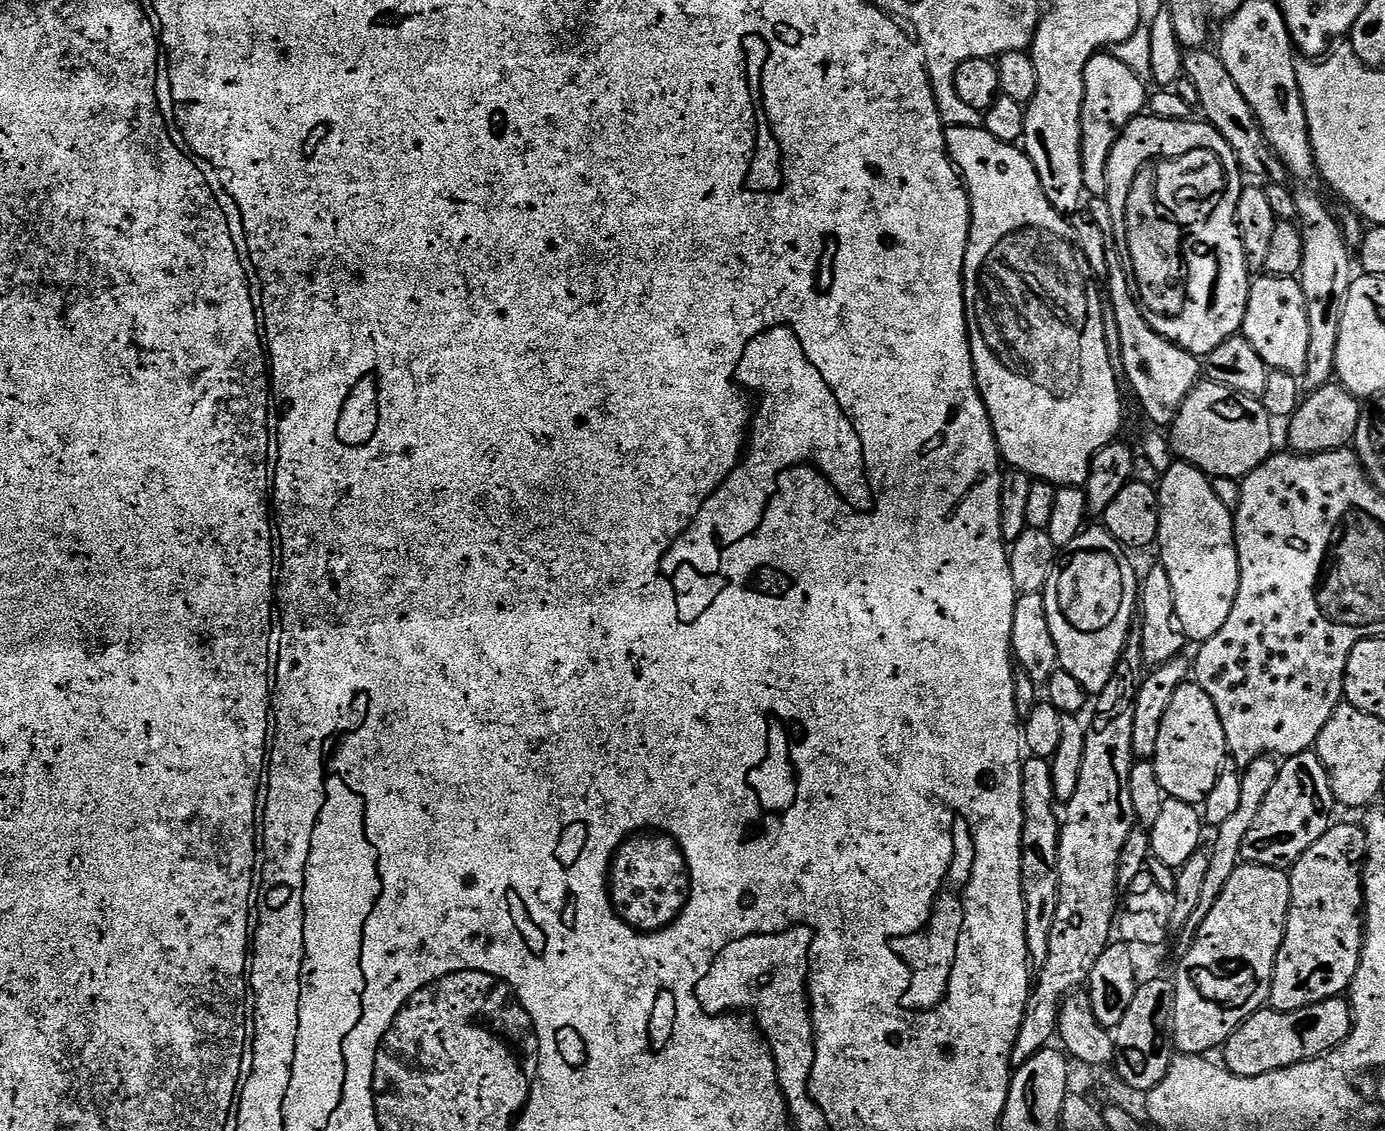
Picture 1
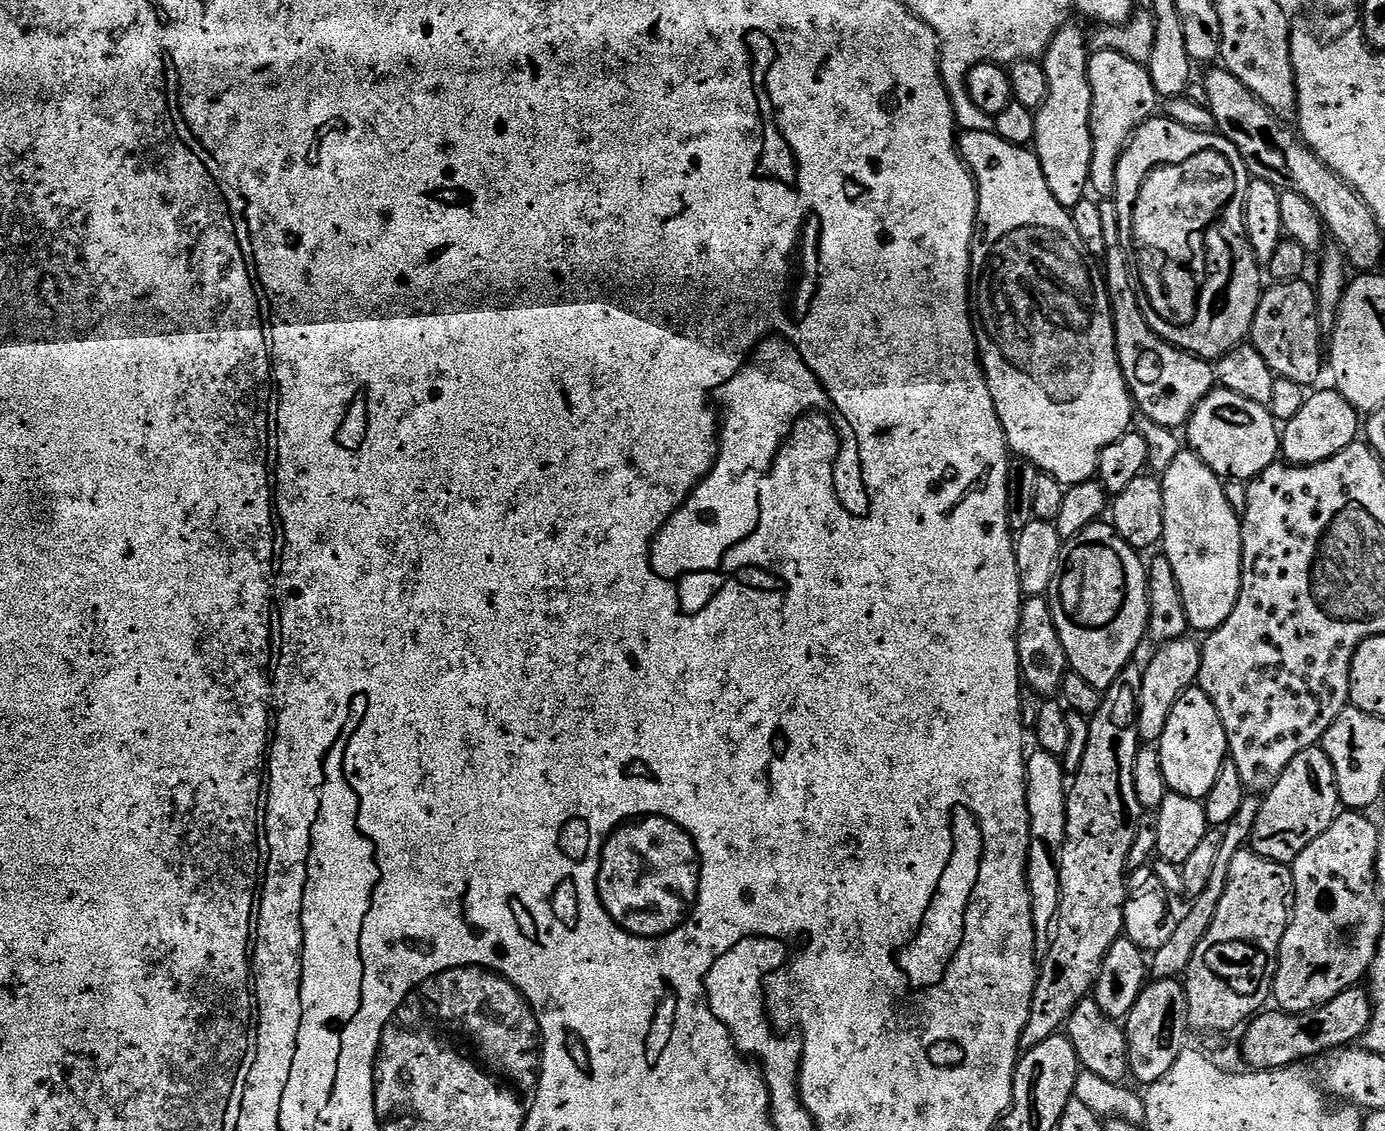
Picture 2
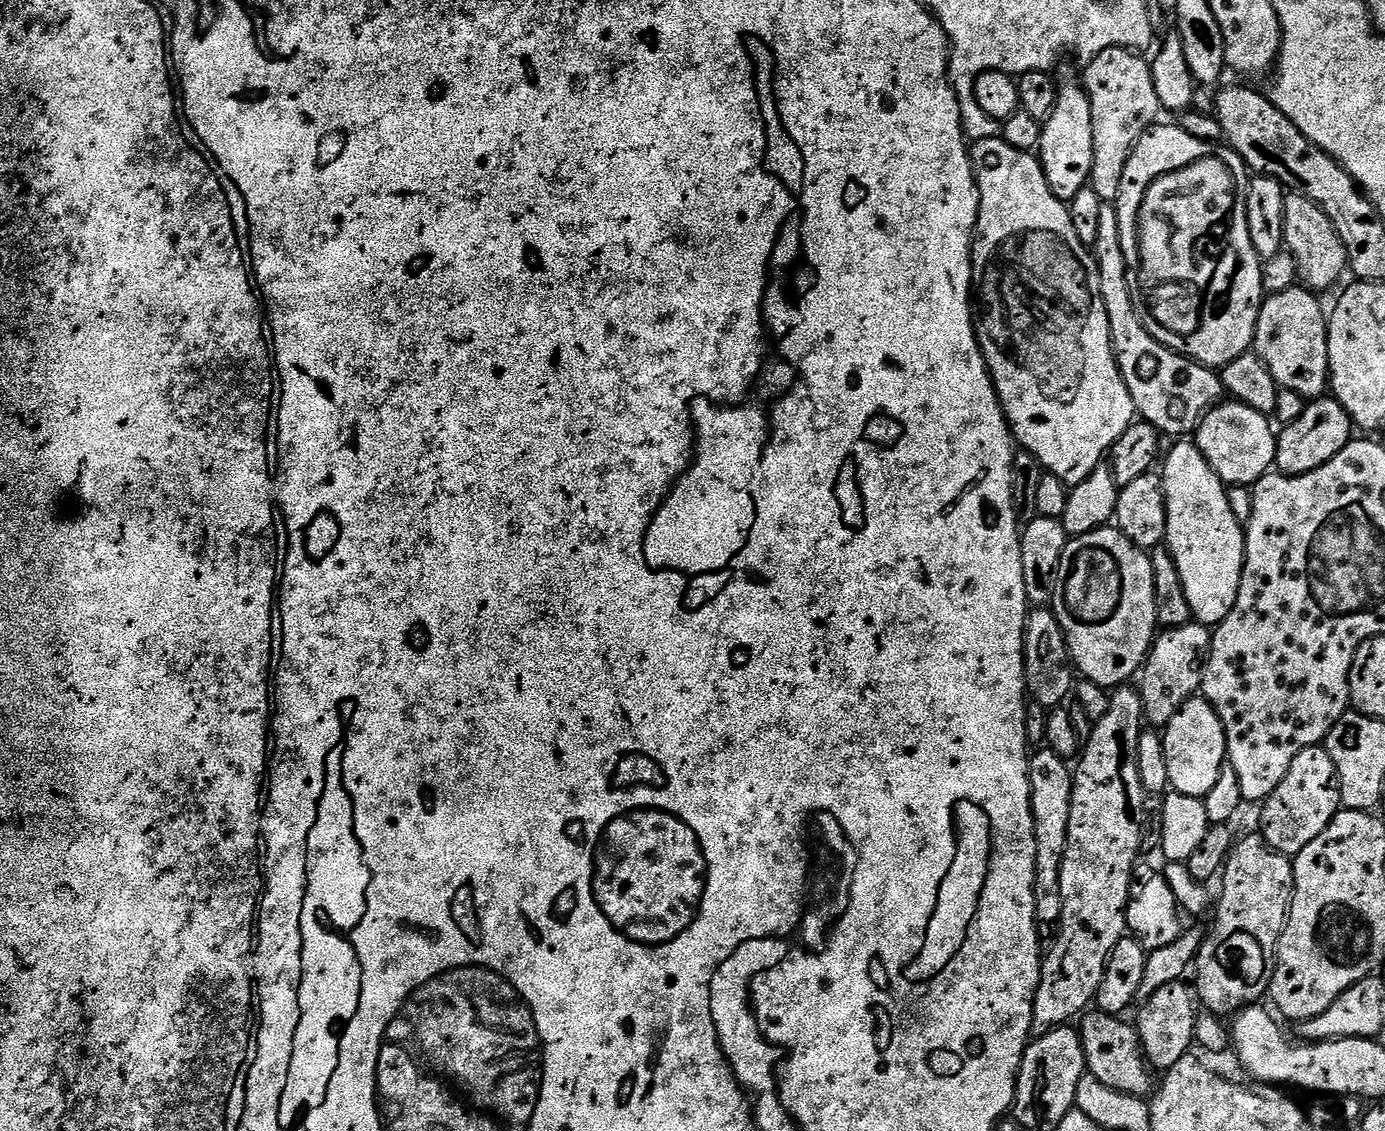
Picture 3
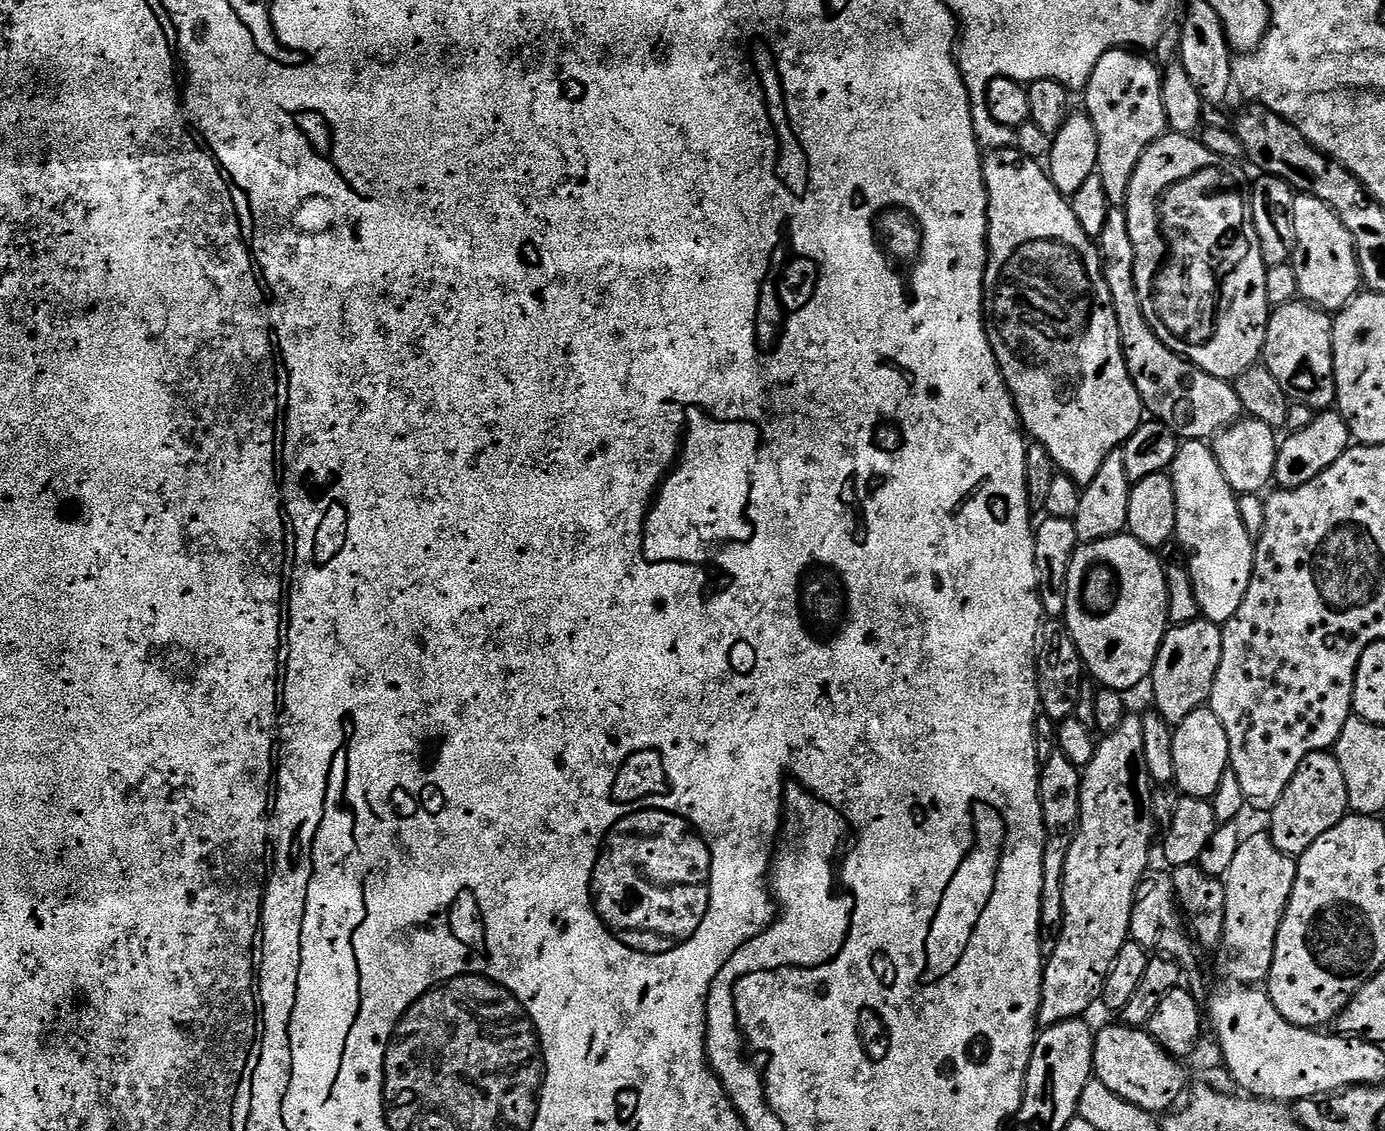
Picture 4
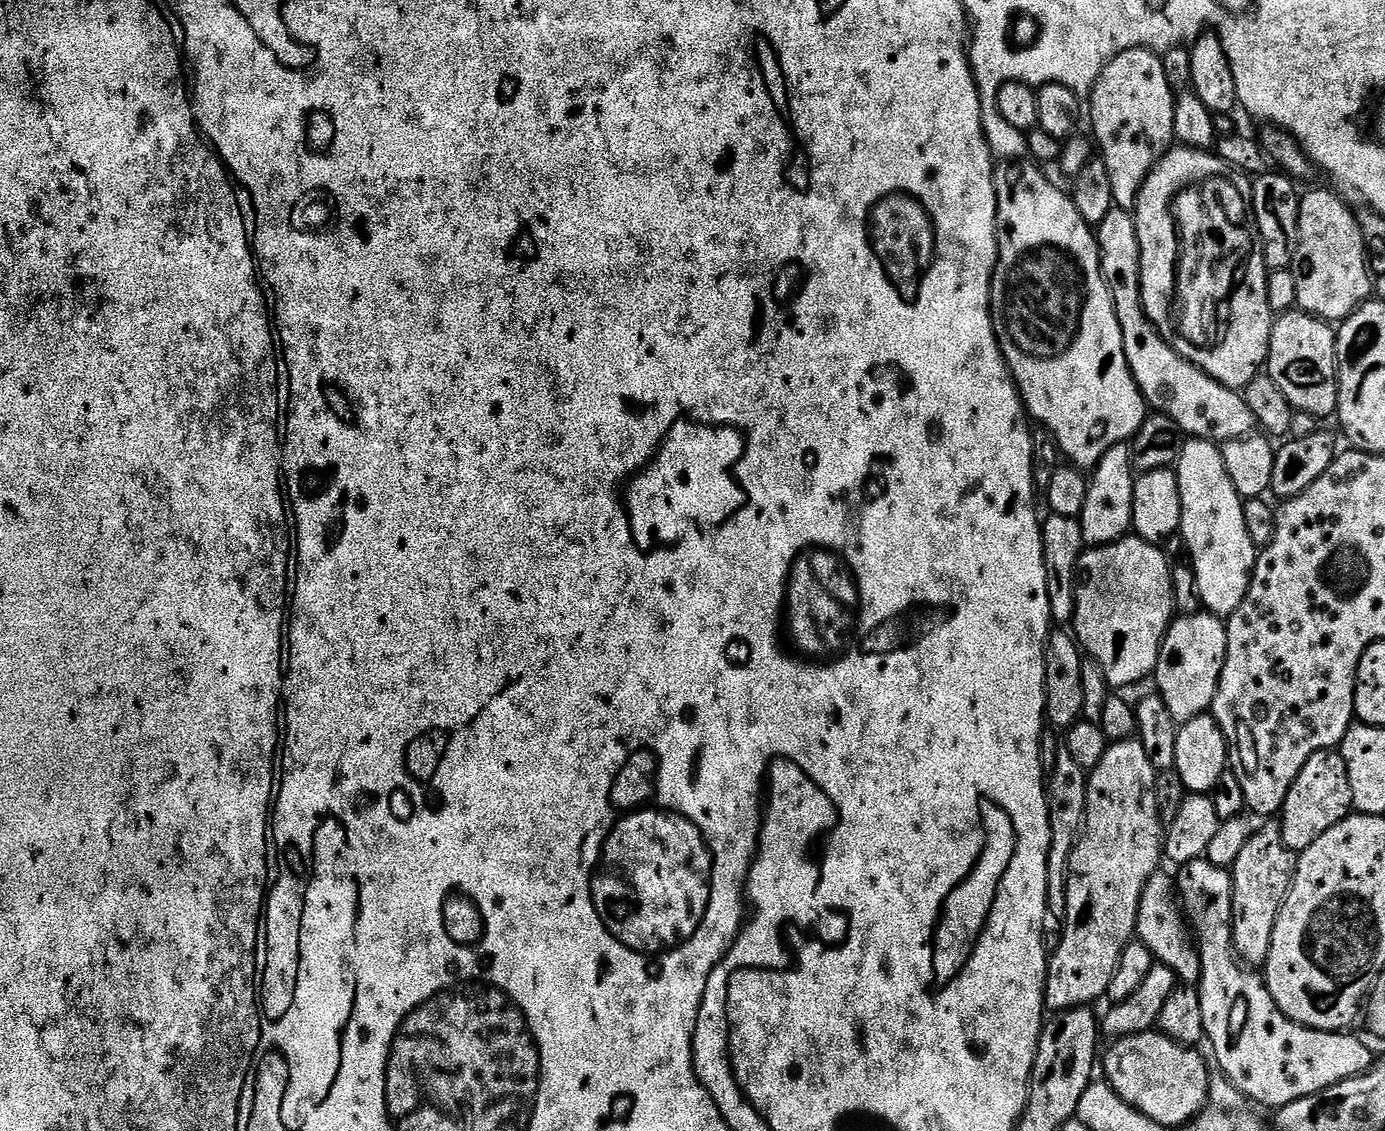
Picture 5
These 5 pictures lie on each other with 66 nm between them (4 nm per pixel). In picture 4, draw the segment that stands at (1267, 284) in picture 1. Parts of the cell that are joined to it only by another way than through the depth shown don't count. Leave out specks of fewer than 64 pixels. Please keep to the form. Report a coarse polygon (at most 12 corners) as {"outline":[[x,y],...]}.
{"outline":[[1303,299],[1271,309],[1262,353],[1289,401],[1336,402],[1332,326]]}

